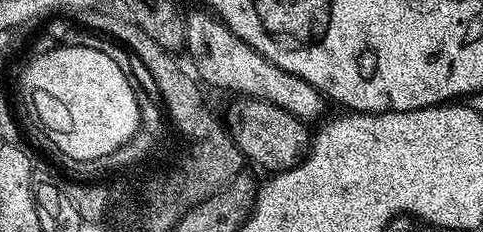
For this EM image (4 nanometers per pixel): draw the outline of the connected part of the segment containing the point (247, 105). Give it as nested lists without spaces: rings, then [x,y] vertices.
[[[243,97],[238,101],[240,103],[232,105],[231,116],[225,119],[225,123],[244,160],[251,162],[252,159],[257,166],[264,167],[267,173],[287,171],[297,166],[309,150],[308,124],[293,113],[267,103],[264,99]]]

